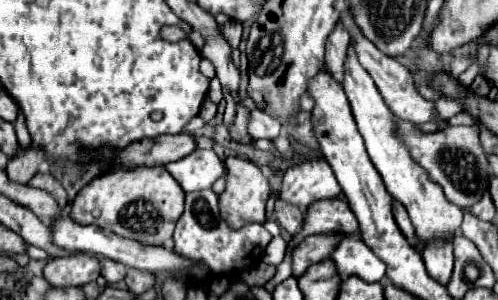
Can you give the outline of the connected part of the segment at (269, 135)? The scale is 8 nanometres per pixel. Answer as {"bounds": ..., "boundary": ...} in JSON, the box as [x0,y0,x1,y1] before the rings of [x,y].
{"bounds":[248,110,280,140],"boundary":[[[252,110],[248,132],[250,132],[254,138],[276,140],[278,134],[280,134],[280,122],[278,122],[276,118],[264,114],[262,110]]]}

